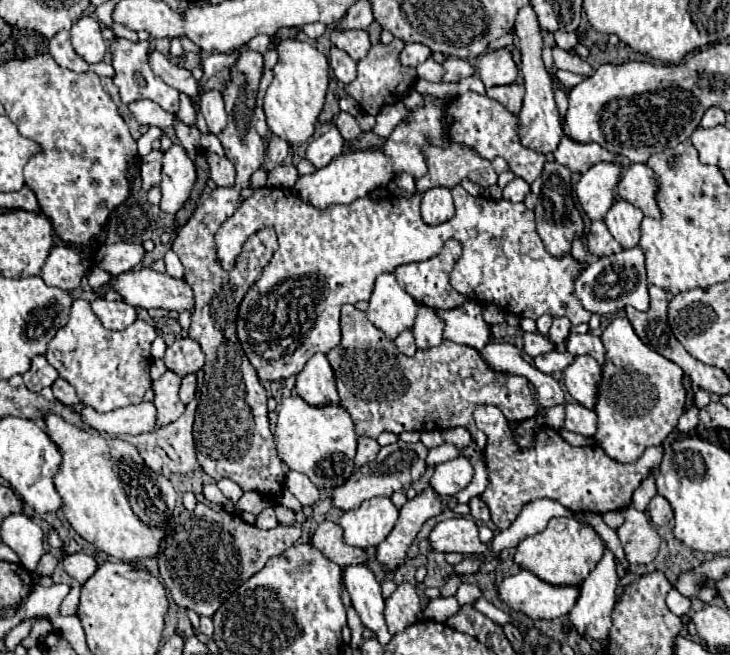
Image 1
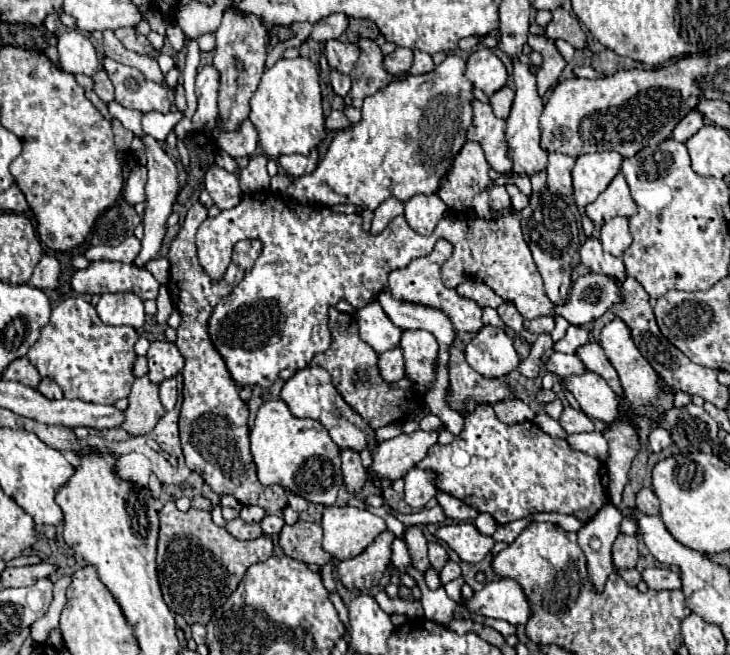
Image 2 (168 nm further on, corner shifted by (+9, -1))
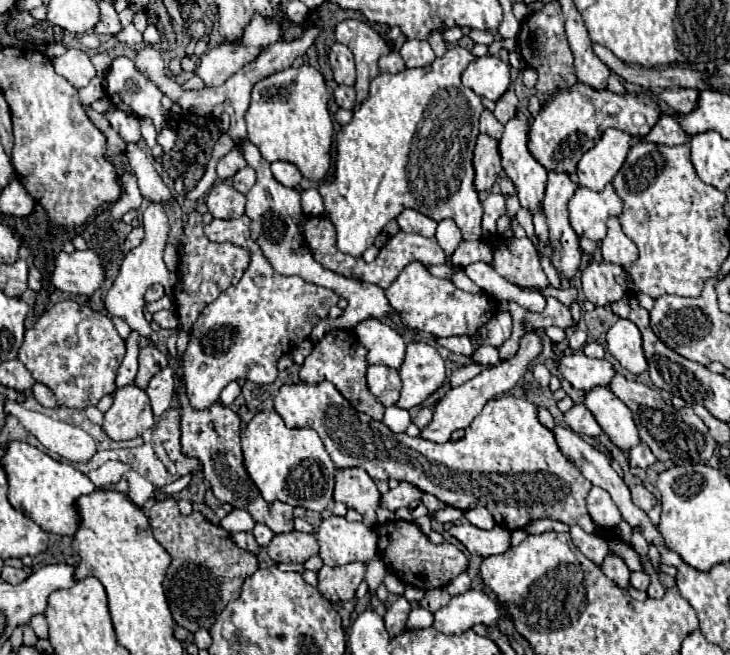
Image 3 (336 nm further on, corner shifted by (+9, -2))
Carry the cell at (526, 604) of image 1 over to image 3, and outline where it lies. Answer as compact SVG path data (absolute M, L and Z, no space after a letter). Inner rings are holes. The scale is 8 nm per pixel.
M467 590L465 594L453 596L447 606L433 614L433 628L443 634L461 634L475 624L497 626L497 622L507 616L505 608L491 600L485 592Z

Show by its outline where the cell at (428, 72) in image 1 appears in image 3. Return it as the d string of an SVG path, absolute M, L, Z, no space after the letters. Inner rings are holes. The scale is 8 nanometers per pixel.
M405 40L403 46L399 48L399 54L405 60L407 68L425 66L435 60L435 54L433 54L427 40Z

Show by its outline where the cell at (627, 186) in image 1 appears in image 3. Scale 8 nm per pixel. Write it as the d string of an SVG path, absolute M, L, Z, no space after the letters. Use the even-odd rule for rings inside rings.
M607 184L601 192L577 188L567 204L567 210L571 228L579 238L601 242L607 218L621 214L623 204L617 192L613 192L613 186Z

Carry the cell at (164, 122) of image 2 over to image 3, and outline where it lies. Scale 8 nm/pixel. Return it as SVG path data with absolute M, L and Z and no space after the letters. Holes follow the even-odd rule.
M141 120L141 136L147 148L153 148L157 144L157 132L153 128L151 120Z

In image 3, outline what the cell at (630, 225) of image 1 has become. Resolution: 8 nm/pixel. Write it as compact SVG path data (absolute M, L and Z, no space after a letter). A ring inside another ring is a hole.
M611 216L607 220L607 236L605 240L601 242L601 254L603 254L603 260L605 262L611 262L611 264L617 264L617 266L623 266L623 268L629 268L631 262L637 260L637 246L633 244L633 240L629 240L623 230L621 230L621 224L615 216Z

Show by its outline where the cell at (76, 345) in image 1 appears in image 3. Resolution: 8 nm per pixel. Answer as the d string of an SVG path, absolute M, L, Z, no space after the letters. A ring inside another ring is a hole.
M63 300L63 302L57 302L53 308L45 310L41 318L33 324L33 328L25 332L25 340L19 348L17 360L23 362L23 366L33 374L37 382L53 390L59 406L85 410L87 406L97 406L97 402L105 394L115 392L115 374L123 356L125 356L125 342L117 334L109 316L95 312L89 306L81 306L73 300Z

